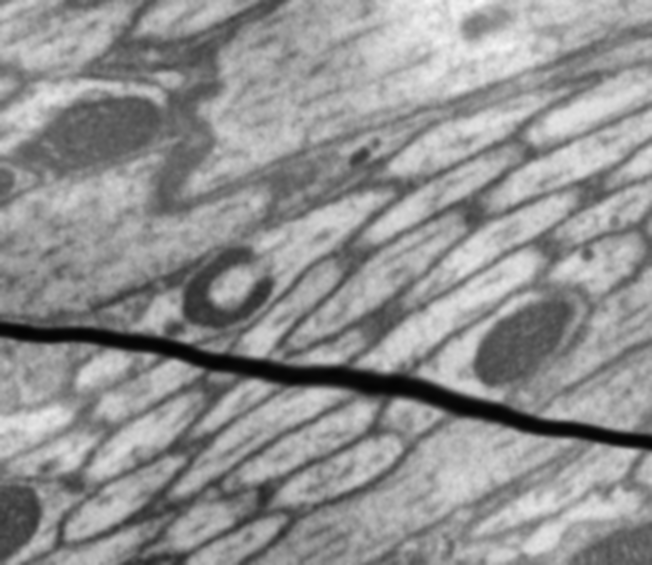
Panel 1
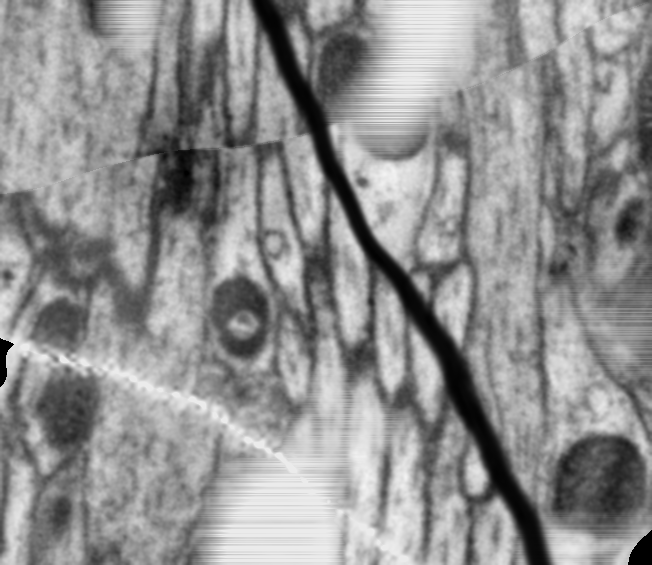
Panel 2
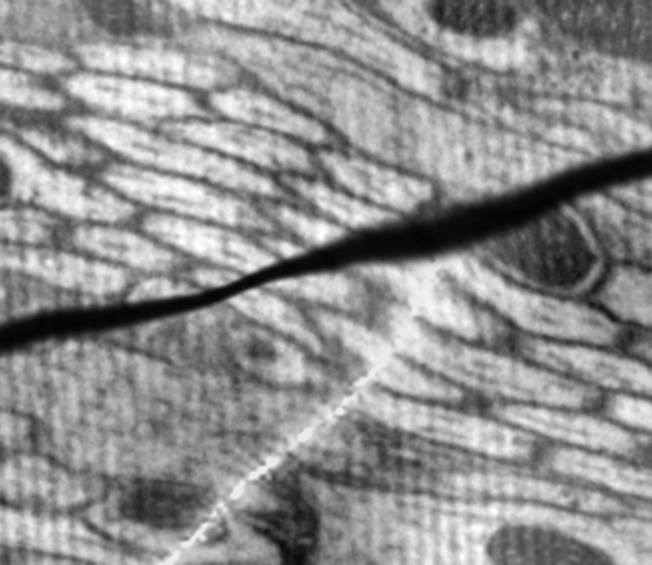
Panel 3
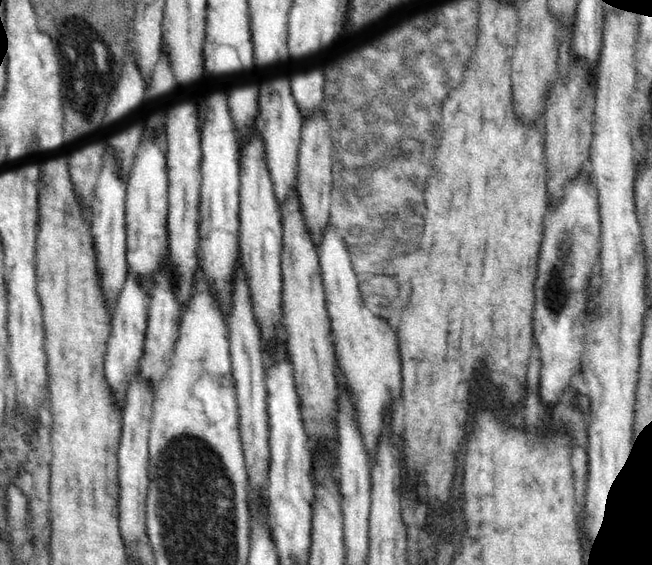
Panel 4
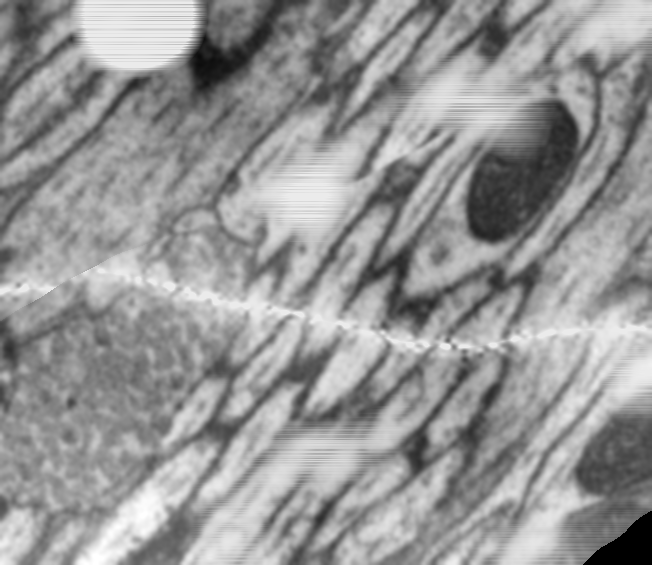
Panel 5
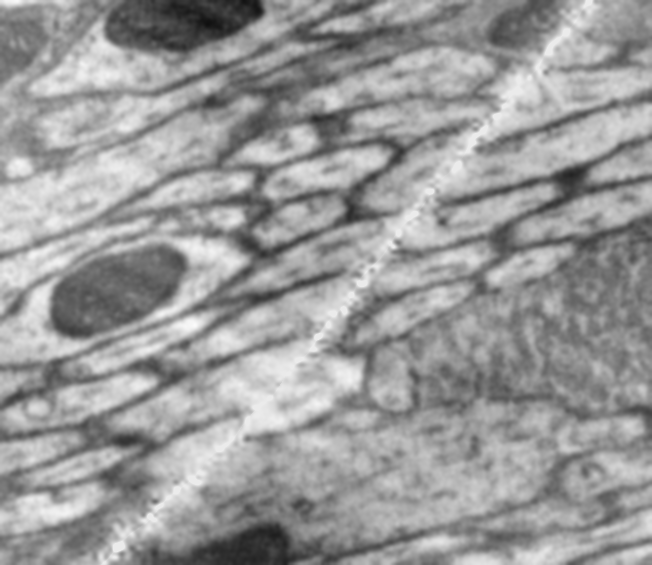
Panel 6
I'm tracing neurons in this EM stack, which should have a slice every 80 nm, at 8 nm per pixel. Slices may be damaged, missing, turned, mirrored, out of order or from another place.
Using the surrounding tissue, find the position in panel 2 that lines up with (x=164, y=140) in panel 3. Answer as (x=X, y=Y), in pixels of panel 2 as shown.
(x=461, y=472)

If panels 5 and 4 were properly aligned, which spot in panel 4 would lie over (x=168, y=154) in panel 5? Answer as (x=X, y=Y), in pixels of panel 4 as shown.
(x=460, y=342)

